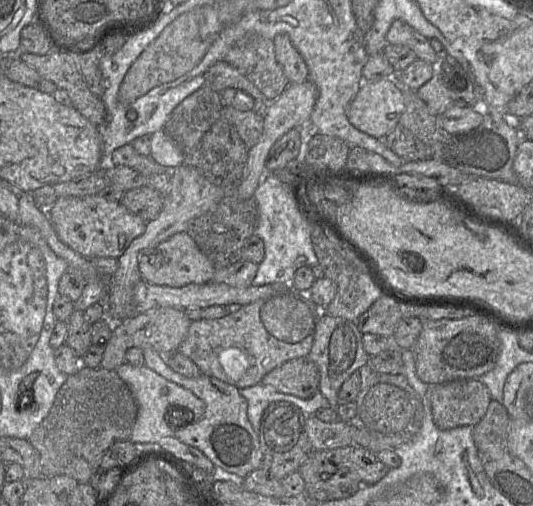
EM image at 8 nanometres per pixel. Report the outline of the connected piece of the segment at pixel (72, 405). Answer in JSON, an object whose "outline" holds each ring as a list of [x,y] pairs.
{"outline":[[[79,367],[74,374],[68,376],[56,394],[49,414],[28,438],[39,454],[44,477],[66,475],[79,483],[89,483],[99,470],[104,453],[115,442],[130,439],[137,413],[138,406],[133,394],[115,370]]]}

